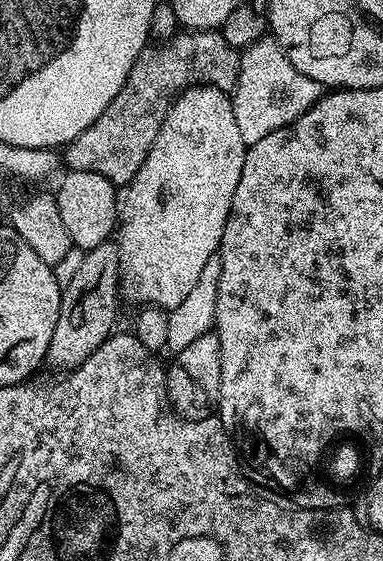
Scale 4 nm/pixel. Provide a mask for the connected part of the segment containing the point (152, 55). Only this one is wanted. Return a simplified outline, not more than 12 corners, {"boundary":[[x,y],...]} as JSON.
{"boundary":[[180,30],[141,52],[114,102],[63,149],[131,184],[177,95],[231,93],[237,49]]}

